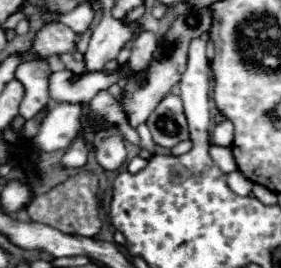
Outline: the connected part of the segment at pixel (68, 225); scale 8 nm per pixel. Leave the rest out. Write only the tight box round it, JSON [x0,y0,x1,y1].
[26,171,102,237]

